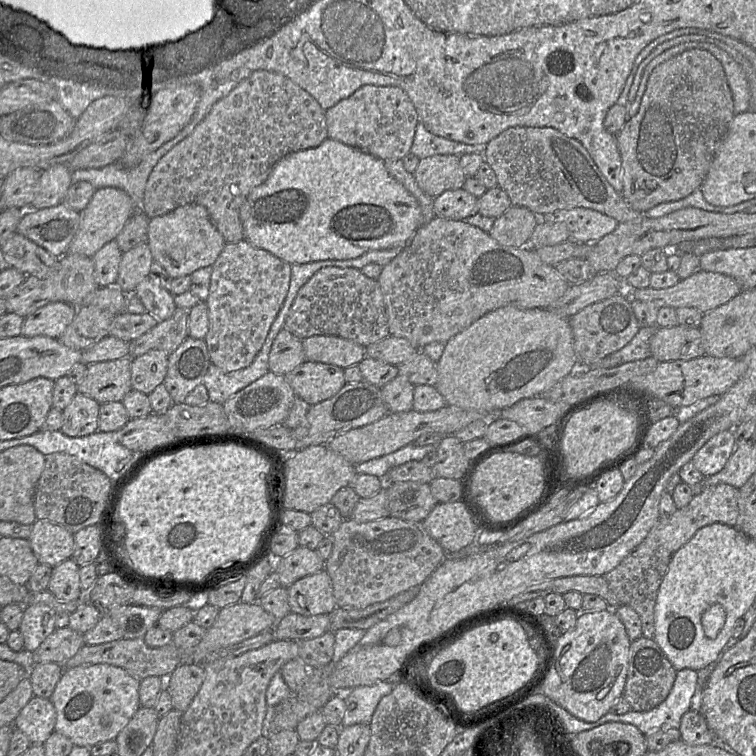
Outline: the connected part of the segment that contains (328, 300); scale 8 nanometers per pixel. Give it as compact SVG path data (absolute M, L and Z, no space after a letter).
M324 267L318 270L299 289L283 328L299 339L313 335L333 335L364 347L390 335L378 281L368 278L356 268Z

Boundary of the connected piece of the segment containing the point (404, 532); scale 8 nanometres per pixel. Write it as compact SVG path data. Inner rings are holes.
M392 516L365 523L344 519L331 535L333 547L325 561L325 570L331 578L336 606L339 608L363 609L419 587L446 558L446 552L426 532L422 522L405 521Z

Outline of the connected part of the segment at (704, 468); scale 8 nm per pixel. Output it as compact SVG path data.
M725 430L709 439L696 452L691 462L704 477L709 477L724 468L734 448L733 430Z

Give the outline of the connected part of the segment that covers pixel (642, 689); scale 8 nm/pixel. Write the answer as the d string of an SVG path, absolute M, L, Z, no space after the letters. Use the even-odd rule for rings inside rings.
M641 636L632 641L630 645L623 698L628 701L633 711L649 711L667 698L675 682L676 673L677 670L672 666L655 640Z

